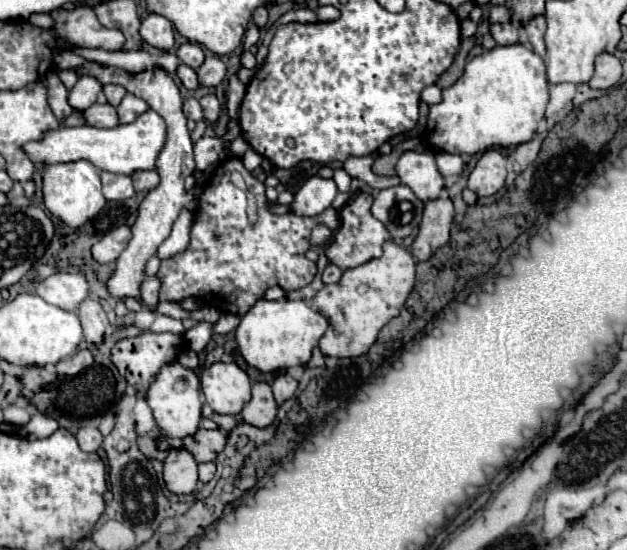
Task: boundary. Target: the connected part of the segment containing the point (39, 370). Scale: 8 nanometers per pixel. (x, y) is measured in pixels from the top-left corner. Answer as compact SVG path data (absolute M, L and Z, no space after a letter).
M28 366L28 368L24 368L24 372L20 376L22 386L26 390L30 390L30 392L38 392L42 386L46 386L46 384L50 384L54 380L56 380L56 374L48 372L42 366Z

